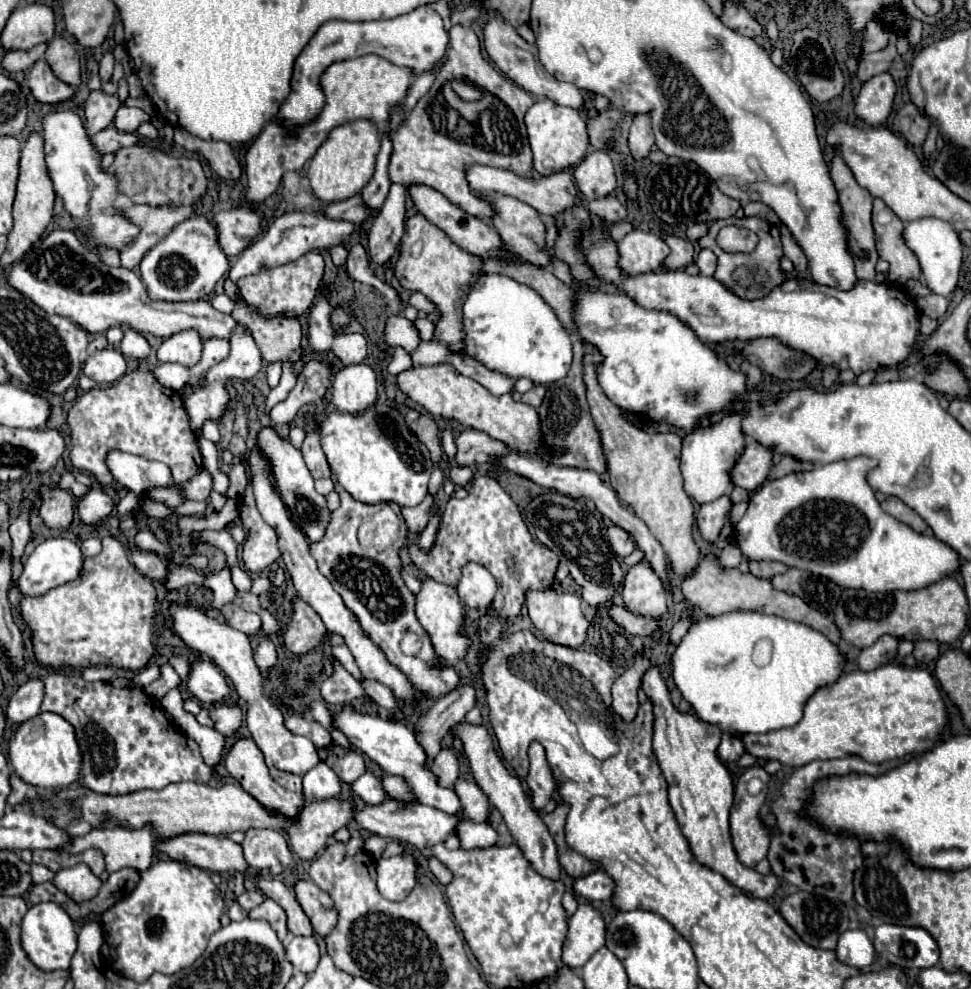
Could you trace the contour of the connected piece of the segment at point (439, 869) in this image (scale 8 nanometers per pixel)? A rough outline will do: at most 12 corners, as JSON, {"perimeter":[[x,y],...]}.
{"perimeter":[[428,857],[428,869],[432,875],[446,885],[452,877],[444,865]]}

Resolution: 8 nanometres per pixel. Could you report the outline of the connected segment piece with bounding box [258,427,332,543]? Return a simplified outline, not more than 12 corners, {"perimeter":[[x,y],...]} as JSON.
{"perimeter":[[272,427],[258,447],[276,489],[310,543],[324,537],[332,513],[302,453]]}

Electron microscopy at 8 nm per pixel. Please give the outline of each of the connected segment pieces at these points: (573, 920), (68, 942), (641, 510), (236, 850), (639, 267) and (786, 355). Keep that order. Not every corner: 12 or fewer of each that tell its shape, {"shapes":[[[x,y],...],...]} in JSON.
{"shapes":[[[580,903],[568,921],[562,959],[580,969],[604,947],[604,919]],[[52,901],[32,905],[22,945],[32,963],[68,969],[74,923]],[[582,339],[586,397],[612,489],[660,541],[674,573],[702,555],[676,431],[628,423],[598,385]],[[186,833],[156,847],[170,859],[230,875],[248,871],[242,845]],[[634,229],[618,243],[628,277],[660,271],[668,245]],[[754,339],[742,355],[764,373],[804,379],[816,361],[778,339]]]}

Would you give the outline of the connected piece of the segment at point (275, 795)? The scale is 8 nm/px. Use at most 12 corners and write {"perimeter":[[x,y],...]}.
{"perimeter":[[236,737],[224,767],[270,813],[292,819],[304,799],[272,779],[250,737]]}

